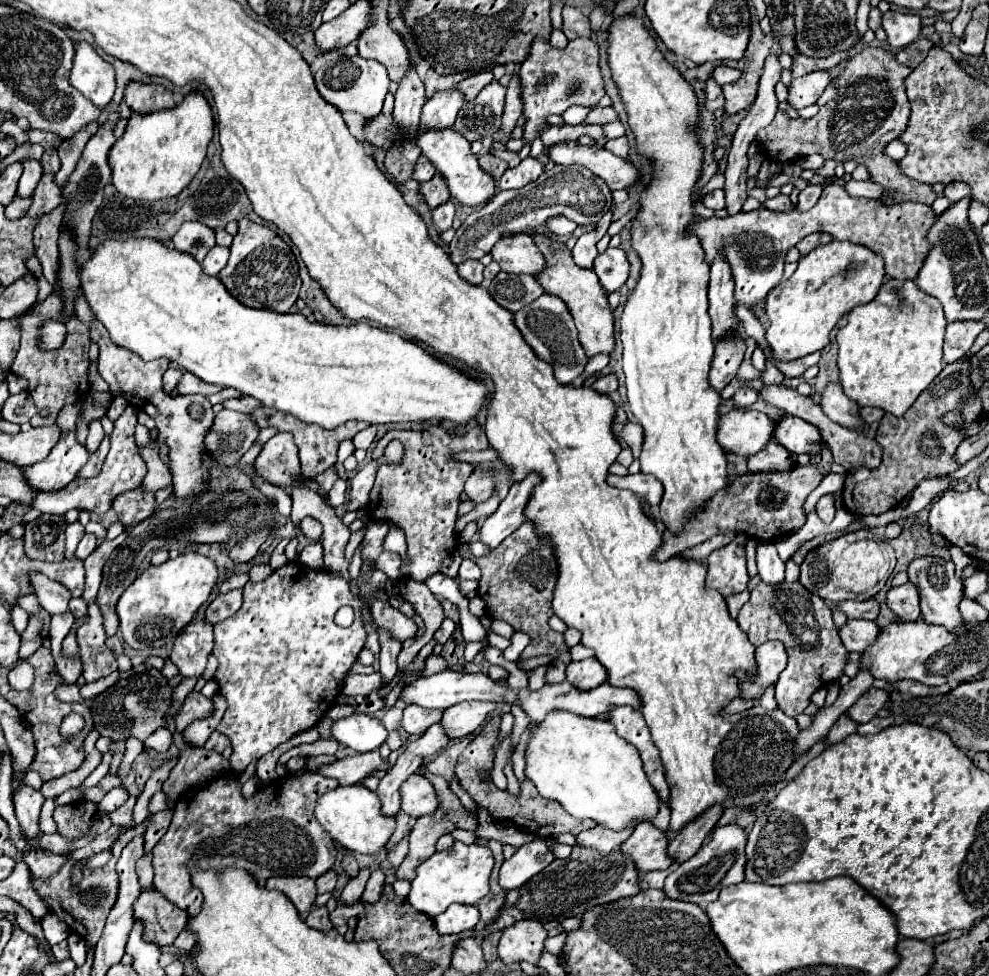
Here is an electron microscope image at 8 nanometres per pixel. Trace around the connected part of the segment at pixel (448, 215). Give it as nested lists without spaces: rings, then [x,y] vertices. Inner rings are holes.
[[[449,200],[441,206],[437,206],[433,212],[433,224],[435,224],[435,230],[441,234],[445,230],[451,228],[451,222],[453,222],[453,214],[455,214],[455,204]]]

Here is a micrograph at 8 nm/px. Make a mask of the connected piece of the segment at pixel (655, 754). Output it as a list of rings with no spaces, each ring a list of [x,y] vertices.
[[[617,706],[609,712],[609,720],[615,724],[617,734],[639,750],[641,760],[643,760],[643,770],[645,770],[651,786],[655,788],[657,796],[663,802],[669,802],[671,790],[667,786],[667,778],[665,778],[665,770],[663,770],[663,764],[659,758],[659,750],[651,740],[651,734],[647,730],[643,714],[639,714],[637,710],[633,710],[629,706]]]

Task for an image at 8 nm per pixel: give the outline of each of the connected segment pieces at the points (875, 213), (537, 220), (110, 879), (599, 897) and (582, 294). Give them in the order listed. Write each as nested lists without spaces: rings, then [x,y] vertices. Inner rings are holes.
[[[829,184],[823,188],[819,202],[807,210],[791,210],[791,212],[771,212],[767,208],[759,208],[753,212],[741,212],[737,216],[727,218],[701,218],[691,232],[695,232],[703,244],[707,262],[723,252],[729,258],[733,278],[735,278],[735,298],[737,302],[751,306],[765,300],[771,288],[781,282],[783,276],[783,256],[789,248],[793,248],[799,240],[813,232],[827,232],[835,240],[849,240],[855,244],[863,244],[885,258],[885,272],[897,280],[915,280],[923,266],[923,258],[927,258],[931,244],[927,242],[929,228],[937,222],[937,214],[931,206],[919,202],[901,202],[901,204],[885,204],[883,200],[869,198],[853,198],[839,184]]]
[[[553,166],[543,172],[535,182],[527,184],[521,190],[501,190],[491,202],[467,216],[461,228],[455,232],[449,244],[449,258],[455,266],[469,258],[479,260],[489,254],[493,244],[513,232],[525,232],[527,228],[537,228],[545,224],[551,216],[565,216],[579,226],[597,224],[599,218],[611,208],[611,190],[609,186],[583,166]]]
[[[139,824],[137,828],[131,828],[127,830],[127,834],[121,836],[119,842],[115,842],[111,846],[111,858],[109,858],[109,864],[101,866],[101,868],[87,868],[87,864],[81,864],[77,860],[67,860],[63,864],[63,868],[51,876],[49,880],[33,880],[33,876],[29,878],[31,880],[31,886],[33,890],[39,894],[39,898],[47,904],[47,908],[57,914],[73,932],[77,932],[79,936],[83,936],[83,940],[87,942],[87,946],[93,950],[95,948],[95,942],[101,938],[101,932],[103,932],[103,926],[105,926],[105,920],[107,920],[107,914],[111,912],[111,906],[115,906],[115,898],[117,898],[117,892],[119,892],[119,876],[115,872],[115,864],[119,860],[119,854],[121,850],[125,848],[125,844],[137,836],[137,834],[143,834],[145,830],[145,824]],[[79,866],[81,872],[83,872],[83,878],[73,884],[71,882],[71,874],[73,874],[73,868]]]
[[[575,844],[569,858],[553,860],[547,868],[535,874],[531,882],[525,882],[521,888],[509,890],[505,894],[505,904],[499,912],[499,918],[491,922],[491,926],[487,926],[481,932],[481,936],[503,930],[505,926],[511,926],[513,922],[525,920],[525,918],[541,920],[541,922],[549,922],[549,920],[561,922],[563,918],[579,916],[597,904],[613,902],[625,896],[635,896],[637,892],[639,892],[637,868],[631,856],[627,856],[621,850],[601,854],[597,850]]]
[[[533,234],[535,244],[539,242],[539,248],[545,256],[545,268],[543,272],[539,272],[535,276],[535,280],[543,286],[543,290],[547,294],[553,294],[557,298],[561,298],[567,304],[567,310],[571,312],[575,326],[579,330],[579,342],[583,346],[583,350],[587,352],[587,356],[595,356],[595,354],[611,354],[615,348],[615,328],[613,328],[613,310],[609,308],[607,302],[607,294],[603,292],[603,288],[599,286],[599,278],[593,270],[589,268],[581,268],[573,262],[571,250],[565,244],[555,244],[555,242],[545,242],[543,234]]]

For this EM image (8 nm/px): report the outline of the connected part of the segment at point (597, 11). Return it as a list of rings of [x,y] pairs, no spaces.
[[[595,7],[589,15],[592,32],[599,29],[607,29],[611,23],[611,18],[605,14],[603,7]]]

